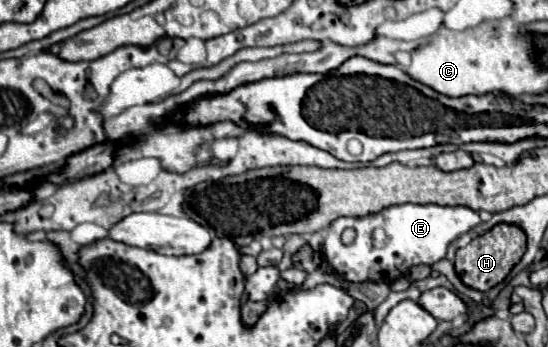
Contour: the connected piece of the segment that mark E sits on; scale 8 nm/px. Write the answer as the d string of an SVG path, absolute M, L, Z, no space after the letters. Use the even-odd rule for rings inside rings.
M397 204L387 206L377 214L361 218L337 218L329 224L321 254L333 272L347 282L367 282L383 280L393 282L409 272L417 264L435 264L445 258L447 246L477 226L481 222L479 214L467 206L439 206L439 204ZM355 228L357 236L351 244L341 242L341 230Z

